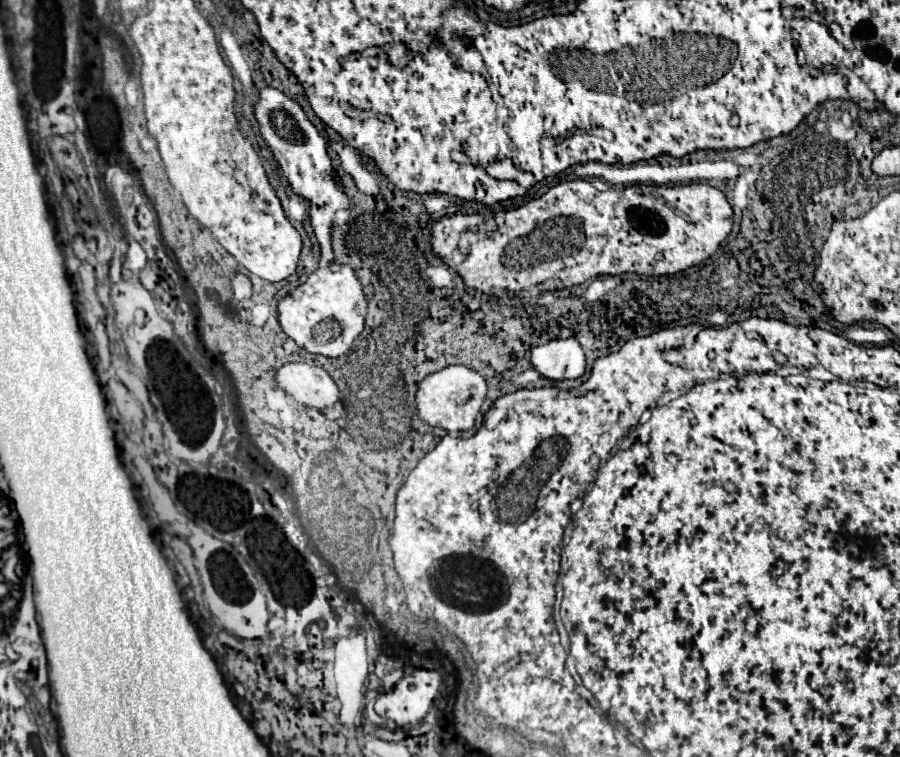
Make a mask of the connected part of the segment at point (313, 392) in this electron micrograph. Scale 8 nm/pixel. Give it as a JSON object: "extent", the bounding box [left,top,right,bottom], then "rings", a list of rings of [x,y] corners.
{"extent":[276,362,340,408],"rings":[[[308,362],[284,364],[276,372],[276,382],[288,396],[308,408],[328,408],[340,394],[340,388],[334,384],[328,372]]]}

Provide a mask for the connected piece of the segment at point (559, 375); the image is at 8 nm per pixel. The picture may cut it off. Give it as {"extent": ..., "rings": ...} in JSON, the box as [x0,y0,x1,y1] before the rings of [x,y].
{"extent":[530,338,586,380],"rings":[[[574,338],[550,340],[548,344],[536,346],[530,358],[534,370],[550,380],[580,378],[586,370],[582,346]]]}

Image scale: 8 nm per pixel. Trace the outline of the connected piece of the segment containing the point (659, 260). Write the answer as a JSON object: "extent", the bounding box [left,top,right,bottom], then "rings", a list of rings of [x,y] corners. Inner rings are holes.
{"extent":[432,180,734,298],"rings":[[[586,180],[562,182],[550,188],[536,200],[522,204],[516,210],[490,216],[486,222],[476,222],[476,216],[448,214],[432,224],[432,252],[446,266],[458,272],[468,288],[492,294],[498,298],[534,298],[546,290],[570,288],[600,274],[636,272],[640,276],[674,275],[710,258],[720,242],[730,234],[734,222],[732,206],[726,196],[710,184],[688,186],[656,186],[656,196],[644,194],[640,186],[622,190],[596,190]]]}

